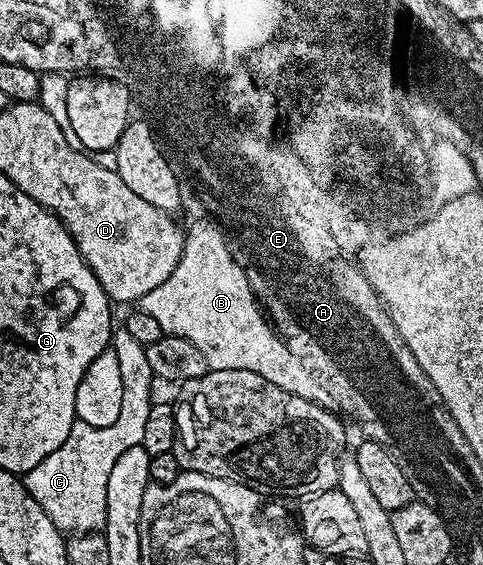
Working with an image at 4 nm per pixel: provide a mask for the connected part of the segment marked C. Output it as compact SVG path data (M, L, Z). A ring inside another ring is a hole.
M123 324L114 327L110 345L118 357L123 385L122 407L115 424L94 428L91 424L76 420L63 444L23 476L27 492L35 496L35 502L65 534L98 533L104 529L110 471L124 452L141 444L153 403L151 390L155 379L151 364L147 361L145 346L132 338L131 332Z

